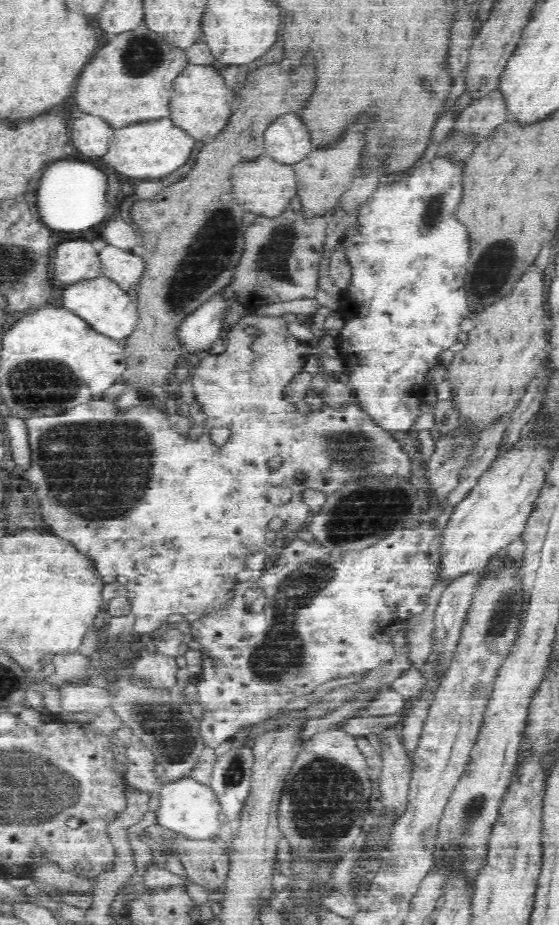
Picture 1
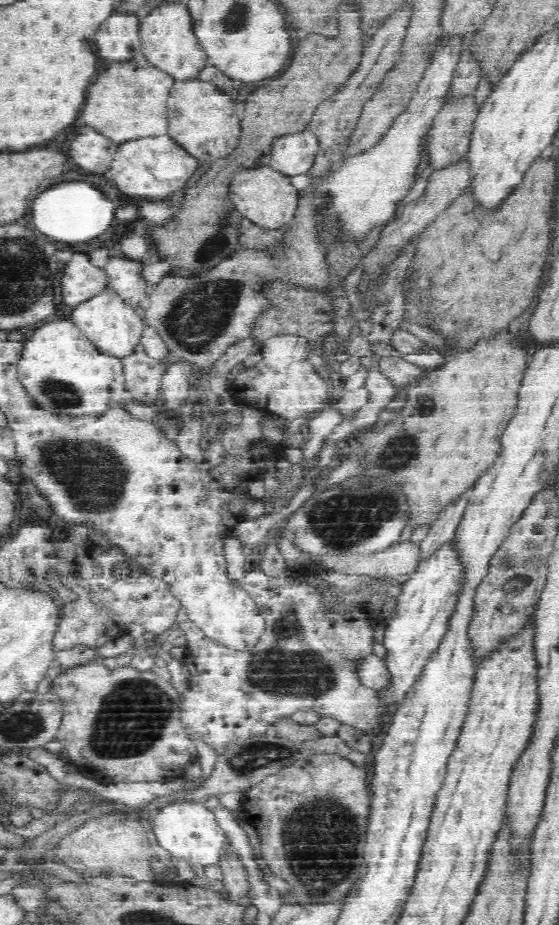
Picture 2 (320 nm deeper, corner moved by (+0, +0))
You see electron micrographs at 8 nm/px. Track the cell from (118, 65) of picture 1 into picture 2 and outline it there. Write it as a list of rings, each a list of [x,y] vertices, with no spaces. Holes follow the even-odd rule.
[[[142,52],[122,62],[111,61],[85,94],[82,120],[112,138],[117,145],[135,137],[166,133],[169,125],[166,100],[174,82],[170,72],[150,64]]]

